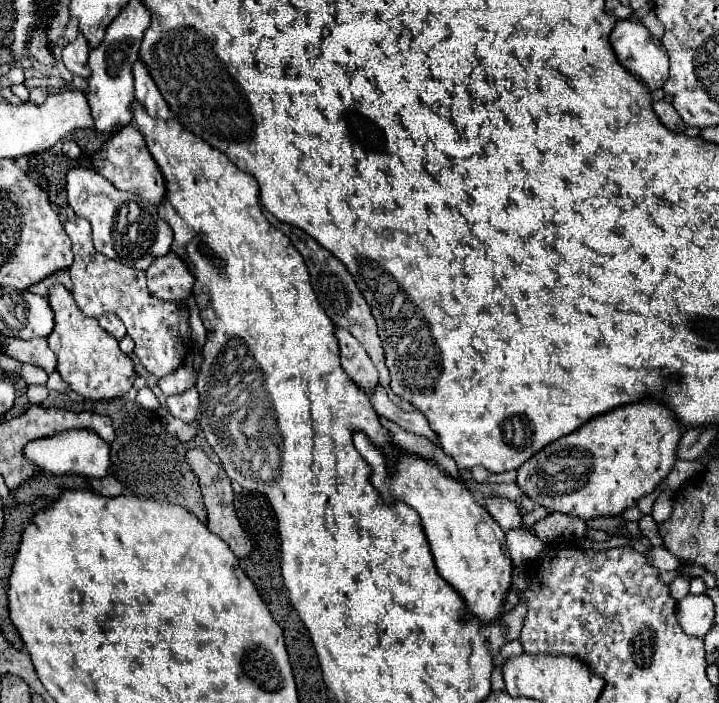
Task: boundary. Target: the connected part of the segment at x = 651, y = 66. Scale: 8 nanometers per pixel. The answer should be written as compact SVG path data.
M620 19L610 35L610 45L626 71L630 71L638 81L642 81L650 91L662 87L668 79L668 53L662 47L660 39L652 37L650 31L640 23L632 19Z

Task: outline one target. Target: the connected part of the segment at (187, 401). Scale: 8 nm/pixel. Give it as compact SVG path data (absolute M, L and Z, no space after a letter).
M192 387L192 389L188 389L188 391L180 393L180 395L170 395L166 399L166 403L168 403L168 411L174 417L178 417L178 419L182 419L186 423L192 423L196 419L196 415L198 415L200 399L198 399L196 387Z

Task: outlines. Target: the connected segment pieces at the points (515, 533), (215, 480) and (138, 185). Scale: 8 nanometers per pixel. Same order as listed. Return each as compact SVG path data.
M512 529L506 533L506 547L512 555L512 563L524 565L526 561L532 561L542 551L544 541L540 541L528 529Z
M190 449L186 453L186 461L188 461L190 469L196 473L198 481L200 481L200 489L202 489L202 495L204 495L204 505L206 505L206 513L208 513L210 531L216 533L218 537L222 537L228 543L228 547L234 551L236 557L246 557L250 553L250 549L252 549L252 543L250 543L246 531L242 529L240 519L234 513L234 507L232 507L234 493L232 493L232 485L230 485L230 479L226 475L226 471L220 465L212 463L202 449Z
M128 125L128 127L122 127L114 132L114 135L104 143L104 147L90 157L90 161L92 161L94 171L104 175L118 189L138 193L146 201L150 201L154 205L162 205L162 201L166 197L166 181L164 181L160 167L156 165L156 161L152 159L150 151L146 147L144 135L136 127Z

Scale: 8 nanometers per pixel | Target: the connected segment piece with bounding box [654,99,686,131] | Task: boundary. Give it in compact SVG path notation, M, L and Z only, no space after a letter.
M662 99L662 101L654 103L654 111L656 111L658 119L660 119L670 131L684 131L684 129L686 129L682 117L676 113L676 109L672 107L672 103L668 103L668 101Z

